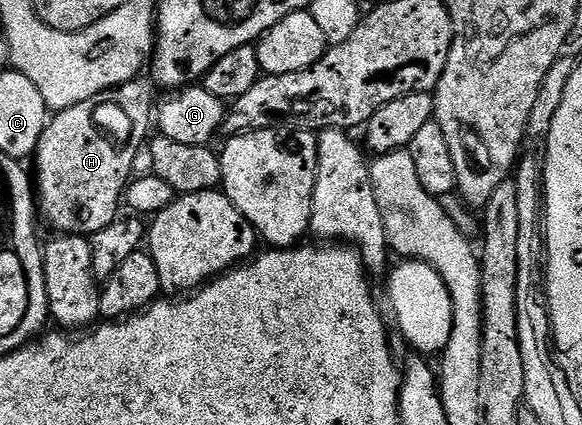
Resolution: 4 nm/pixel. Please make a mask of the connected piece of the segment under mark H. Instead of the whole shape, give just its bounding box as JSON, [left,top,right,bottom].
[34,75,157,235]

